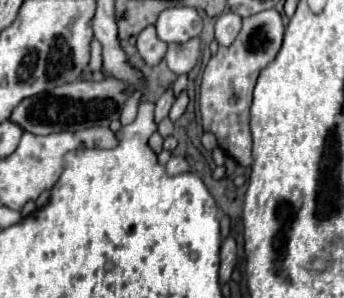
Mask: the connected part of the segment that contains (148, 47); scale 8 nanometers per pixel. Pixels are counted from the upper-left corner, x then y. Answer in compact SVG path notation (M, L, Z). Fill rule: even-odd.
M147 27L137 35L137 49L147 65L157 65L163 59L167 45L157 39L155 27Z

